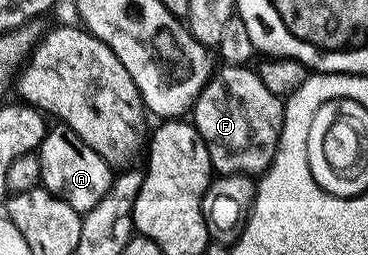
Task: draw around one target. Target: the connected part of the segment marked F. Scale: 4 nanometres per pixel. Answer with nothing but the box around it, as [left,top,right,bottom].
[190,66,286,177]

